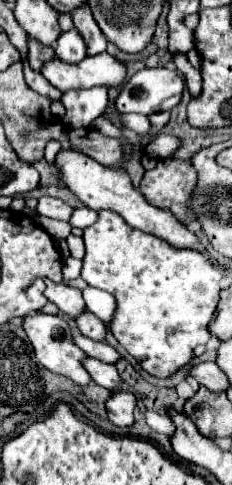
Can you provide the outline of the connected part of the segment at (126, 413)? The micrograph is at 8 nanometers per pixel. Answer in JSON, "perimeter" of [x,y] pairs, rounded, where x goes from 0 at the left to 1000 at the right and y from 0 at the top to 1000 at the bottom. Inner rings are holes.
{"perimeter":[[[513,804],[487,808],[470,816],[470,825],[453,829],[461,837],[461,858],[496,878],[565,878],[582,870],[573,862],[573,845],[582,845],[582,816],[565,808]]]}

